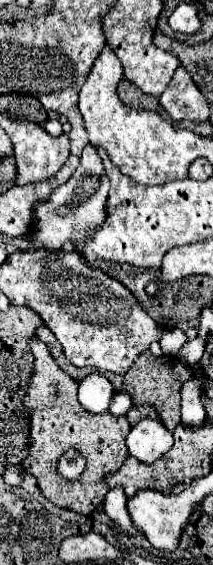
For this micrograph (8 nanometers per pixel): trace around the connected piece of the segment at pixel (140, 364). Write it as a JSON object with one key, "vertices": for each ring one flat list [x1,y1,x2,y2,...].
{"vertices":[[144,350,132,364,132,368,126,374,104,374,116,392,124,392,132,398,132,404,150,404,160,414,162,422,168,430,174,430,178,426,178,414,180,414,180,390,184,382,194,378,194,372,190,366,182,364,176,356,152,356,150,350]]}

